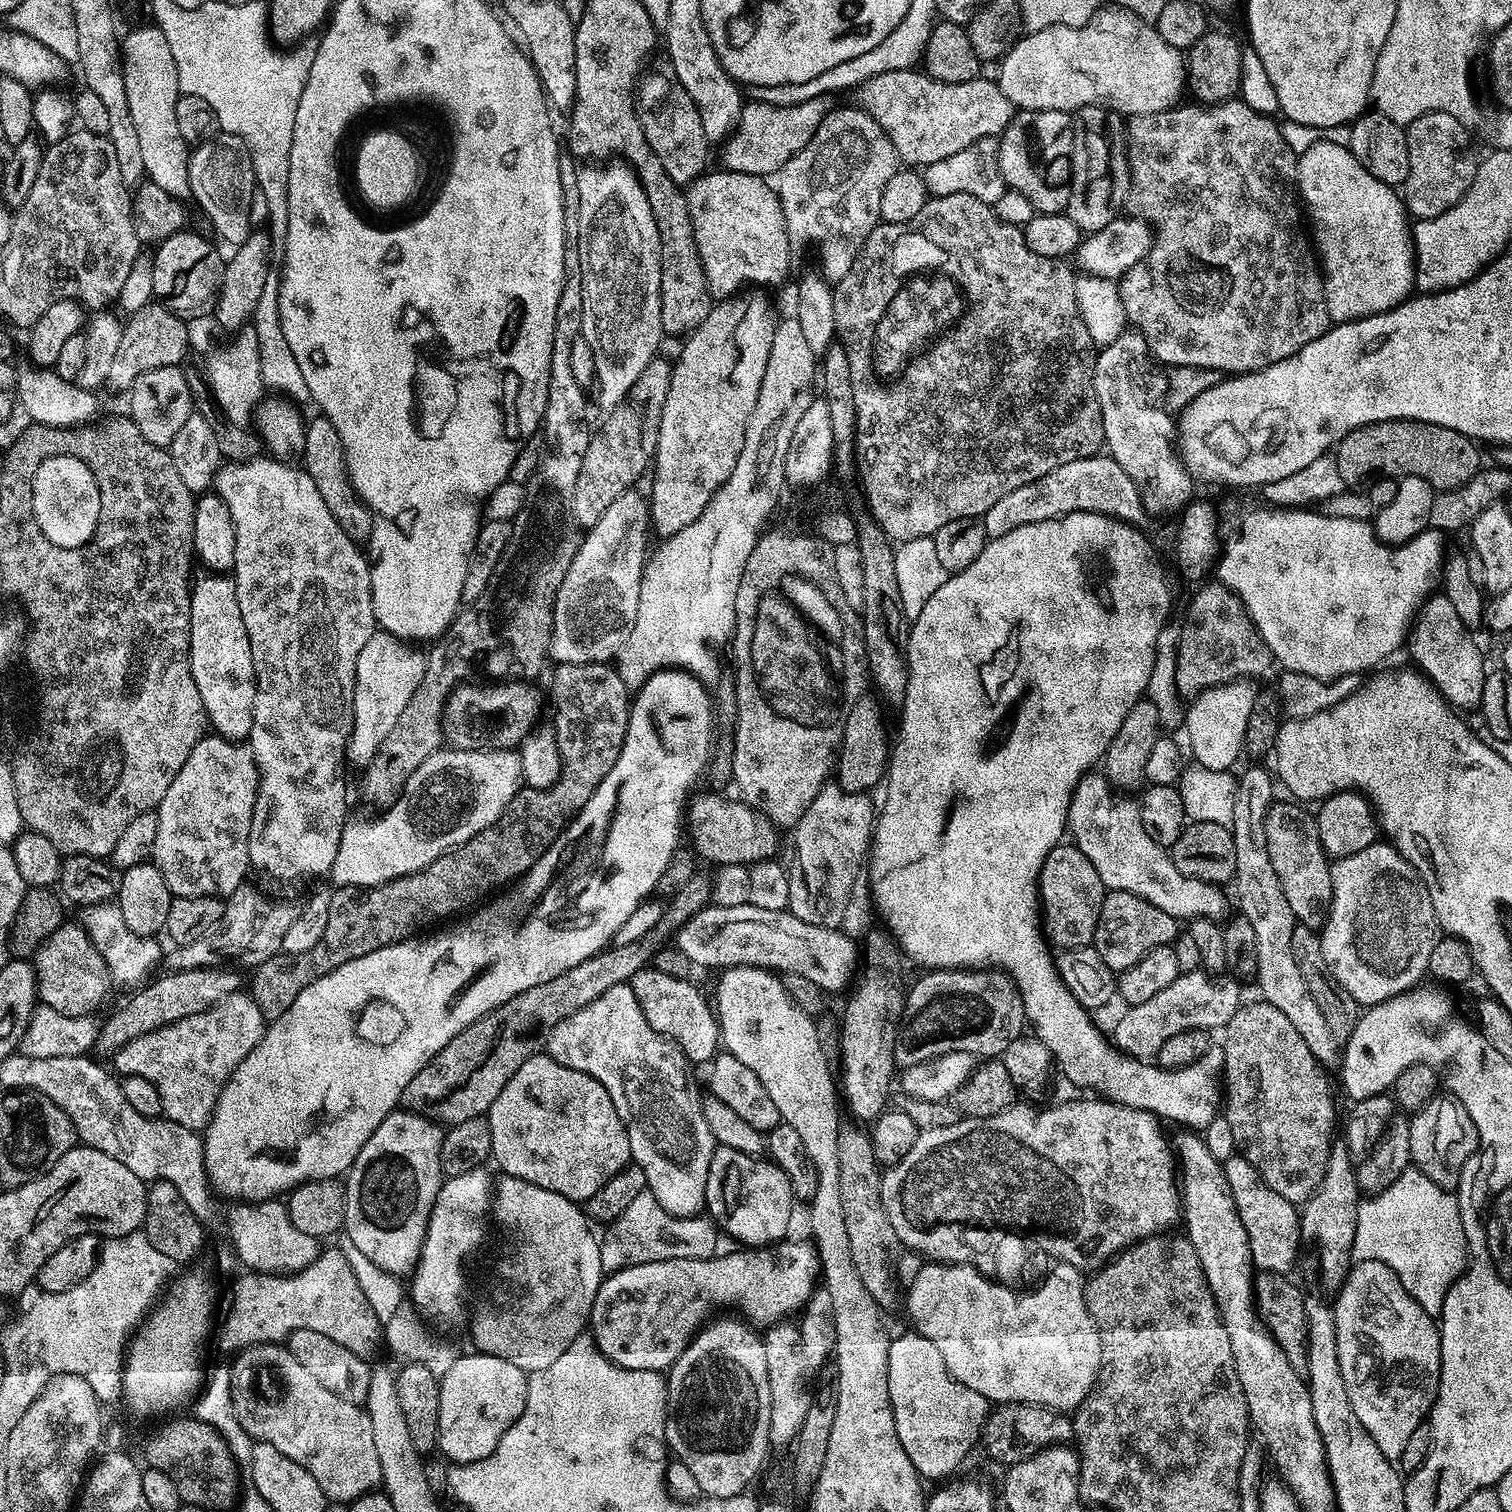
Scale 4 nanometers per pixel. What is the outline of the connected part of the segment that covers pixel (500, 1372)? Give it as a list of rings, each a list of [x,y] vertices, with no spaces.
[[[473,1351],[471,1355],[455,1357],[439,1377],[436,1443],[439,1455],[452,1464],[473,1464],[494,1454],[526,1404],[528,1378],[521,1368],[484,1352]]]

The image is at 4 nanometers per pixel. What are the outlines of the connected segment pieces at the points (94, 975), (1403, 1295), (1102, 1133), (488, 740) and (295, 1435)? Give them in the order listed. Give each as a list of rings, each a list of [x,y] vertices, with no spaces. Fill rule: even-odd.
[[[59,935],[51,936],[34,952],[36,995],[39,1003],[50,1006],[50,1010],[58,1010],[58,1014],[87,1016],[99,1002],[104,987],[110,984],[110,973],[101,956],[89,955],[87,964],[70,941],[60,939]]]
[[[1359,1261],[1344,1278],[1335,1296],[1338,1366],[1348,1401],[1366,1434],[1374,1440],[1374,1446],[1387,1460],[1399,1461],[1410,1434],[1427,1421],[1438,1394],[1440,1330],[1437,1321],[1418,1306],[1418,1302],[1401,1286],[1400,1279],[1382,1262]]]
[[[1091,1098],[1092,1100],[1068,1100],[1065,1104],[1056,1104],[1053,1108],[1020,1108],[1021,1106],[1013,1106],[1006,1109],[1002,1114],[994,1114],[990,1118],[985,1120],[969,1120],[967,1118],[957,1119],[955,1124],[950,1126],[938,1126],[937,1128],[923,1129],[917,1135],[914,1146],[910,1146],[910,1150],[905,1154],[898,1163],[891,1165],[880,1177],[880,1198],[882,1200],[882,1206],[884,1207],[884,1213],[886,1218],[890,1222],[892,1227],[893,1237],[897,1241],[900,1240],[904,1243],[903,1247],[910,1252],[916,1252],[923,1258],[927,1258],[932,1262],[939,1262],[942,1264],[956,1264],[956,1240],[960,1240],[960,1224],[948,1224],[948,1228],[944,1228],[944,1220],[968,1220],[968,1224],[1008,1224],[1008,1228],[1020,1228],[1020,1232],[1032,1232],[1032,1236],[1036,1236],[1036,1240],[1040,1240],[1040,1244],[1044,1244],[1045,1257],[1051,1258],[1053,1261],[1061,1264],[1069,1264],[1070,1266],[1077,1268],[1081,1273],[1092,1274],[1097,1270],[1104,1267],[1117,1252],[1123,1252],[1124,1249],[1129,1248],[1132,1244],[1137,1244],[1139,1240],[1144,1240],[1148,1236],[1155,1236],[1157,1234],[1167,1233],[1167,1228],[1172,1228],[1182,1216],[1182,1200],[1178,1195],[1178,1184],[1172,1181],[1172,1172],[1174,1176],[1174,1152],[1170,1147],[1170,1140],[1164,1137],[1164,1132],[1161,1121],[1157,1117],[1153,1116],[1151,1112],[1143,1112],[1137,1108],[1127,1108],[1121,1104],[1113,1104],[1111,1100],[1103,1098]]]
[[[516,678],[507,682],[472,683],[461,683],[449,694],[444,704],[443,739],[454,748],[515,749],[537,723],[539,694],[528,685],[531,683]]]
[[[279,1343],[249,1344],[235,1353],[236,1361],[230,1364],[228,1381],[232,1395],[232,1413],[249,1438],[270,1444],[286,1458],[298,1462],[318,1482],[329,1501],[349,1505],[367,1492],[379,1489],[380,1467],[378,1453],[374,1451],[374,1434],[367,1411],[361,1405],[346,1402],[322,1382],[318,1382],[294,1358],[287,1347]]]

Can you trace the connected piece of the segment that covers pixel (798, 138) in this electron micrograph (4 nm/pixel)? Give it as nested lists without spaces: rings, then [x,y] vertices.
[[[825,94],[794,106],[745,103],[740,109],[740,118],[734,131],[723,141],[723,167],[730,172],[745,172],[765,178],[775,177],[780,168],[786,166],[786,162],[790,162],[790,158],[794,158],[794,154],[798,154],[798,150],[802,150],[806,142],[810,142],[814,130],[833,107],[832,100],[831,95]]]

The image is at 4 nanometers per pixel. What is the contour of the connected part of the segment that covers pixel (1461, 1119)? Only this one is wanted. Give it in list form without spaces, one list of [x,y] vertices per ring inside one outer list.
[[[1437,1095],[1408,1120],[1408,1155],[1415,1168],[1426,1174],[1430,1182],[1455,1190],[1460,1186],[1460,1175],[1466,1162],[1480,1147],[1480,1139],[1470,1114],[1466,1114],[1456,1099],[1443,1095]]]

